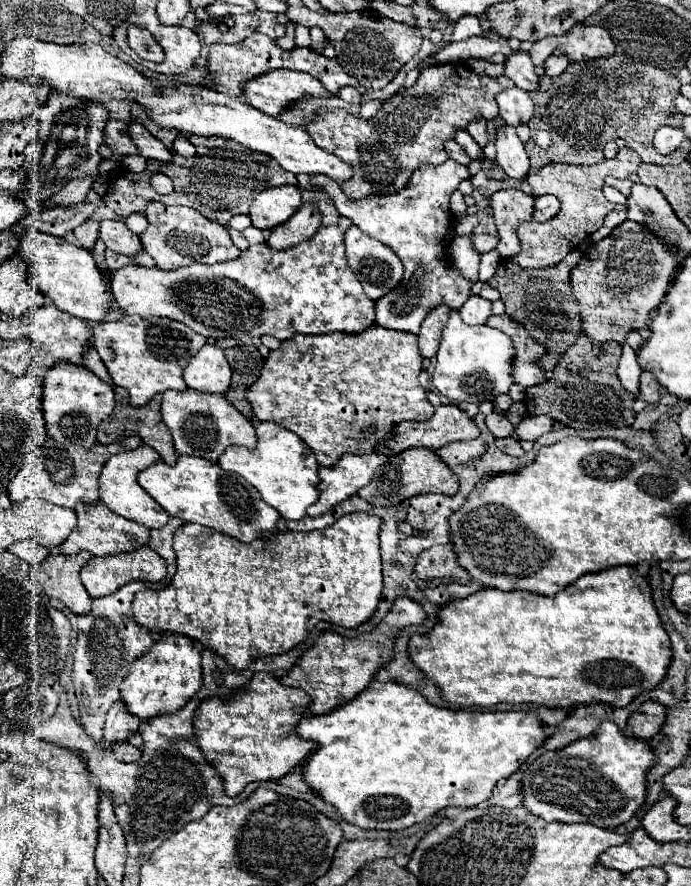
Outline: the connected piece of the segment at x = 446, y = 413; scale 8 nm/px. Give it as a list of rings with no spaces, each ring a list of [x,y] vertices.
[[[442,405],[436,409],[430,421],[402,421],[386,447],[392,455],[398,455],[410,447],[426,447],[436,451],[452,441],[468,441],[476,439],[478,435],[480,431],[476,423],[468,419],[462,409],[456,405]]]

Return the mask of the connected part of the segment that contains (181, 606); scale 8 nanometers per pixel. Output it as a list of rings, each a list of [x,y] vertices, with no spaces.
[[[350,513],[344,515],[342,519],[338,519],[332,527],[328,527],[326,531],[310,531],[310,533],[276,533],[270,537],[262,537],[256,541],[256,545],[252,543],[240,543],[232,537],[214,533],[202,525],[194,525],[194,523],[186,523],[182,525],[176,533],[174,533],[174,553],[176,553],[176,563],[178,563],[178,571],[172,579],[172,583],[164,589],[152,591],[152,589],[144,589],[142,593],[138,593],[138,597],[134,599],[132,611],[134,611],[134,621],[146,629],[146,631],[158,631],[158,633],[182,633],[186,637],[190,637],[192,641],[200,641],[202,647],[214,651],[216,655],[220,655],[228,665],[234,667],[234,671],[244,671],[248,669],[248,665],[260,657],[270,657],[270,655],[280,655],[286,653],[290,649],[294,649],[296,645],[304,643],[308,639],[308,635],[312,633],[312,629],[316,627],[318,621],[328,621],[334,625],[342,625],[346,629],[356,629],[358,625],[366,623],[372,619],[378,603],[380,603],[380,593],[382,593],[382,571],[380,571],[380,547],[378,547],[378,533],[380,533],[380,519],[374,515],[366,515],[366,513]]]

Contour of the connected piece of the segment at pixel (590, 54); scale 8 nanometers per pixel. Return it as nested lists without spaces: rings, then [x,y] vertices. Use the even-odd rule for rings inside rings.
[[[574,25],[570,33],[552,35],[536,41],[530,49],[530,57],[534,65],[542,65],[554,49],[560,49],[572,61],[588,61],[596,57],[610,57],[614,55],[614,41],[610,39],[604,27],[590,27],[590,25]]]

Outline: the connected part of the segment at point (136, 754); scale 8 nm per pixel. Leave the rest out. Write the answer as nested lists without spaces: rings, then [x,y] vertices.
[[[118,745],[118,749],[114,749],[114,755],[116,755],[116,759],[120,759],[124,763],[132,763],[132,761],[140,759],[142,753],[134,745]]]

